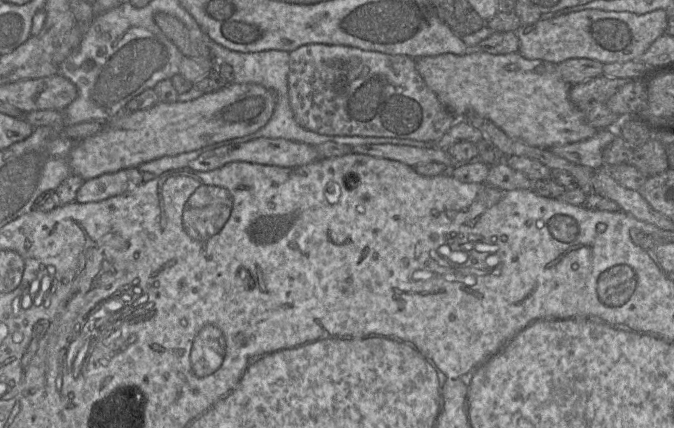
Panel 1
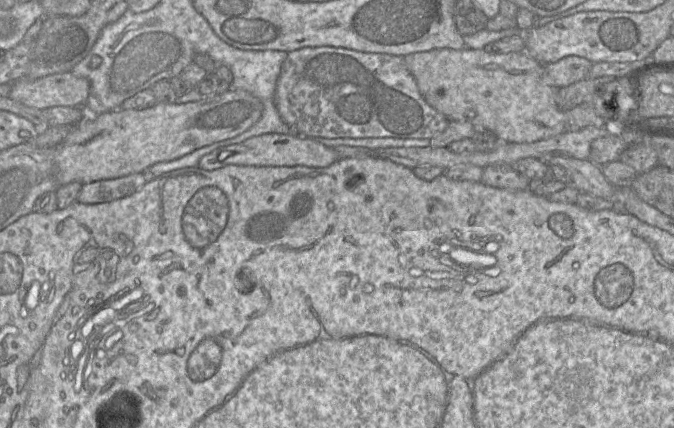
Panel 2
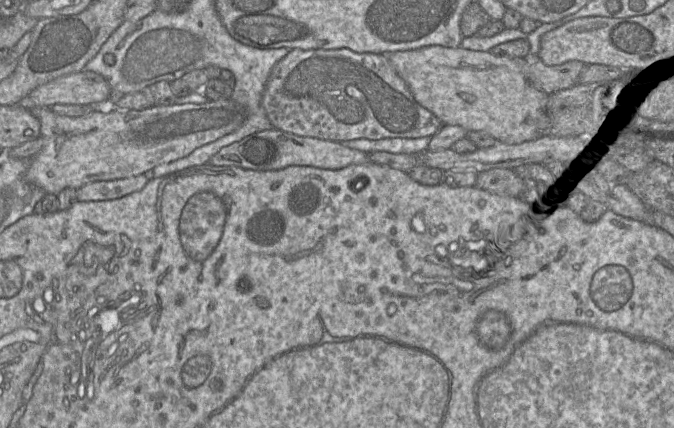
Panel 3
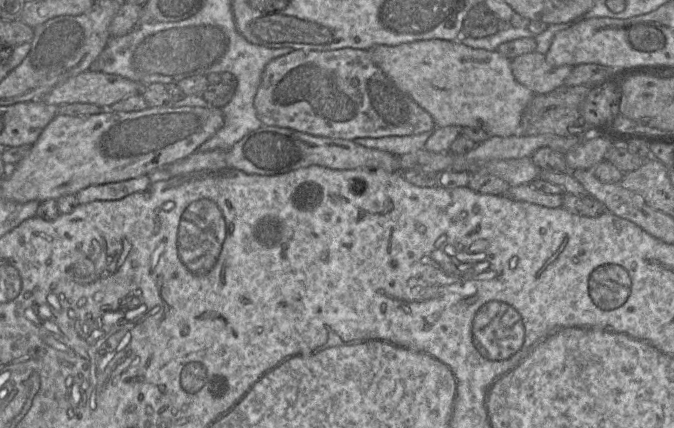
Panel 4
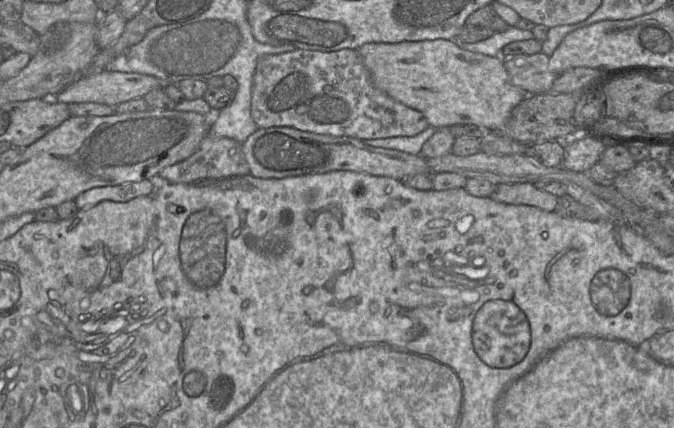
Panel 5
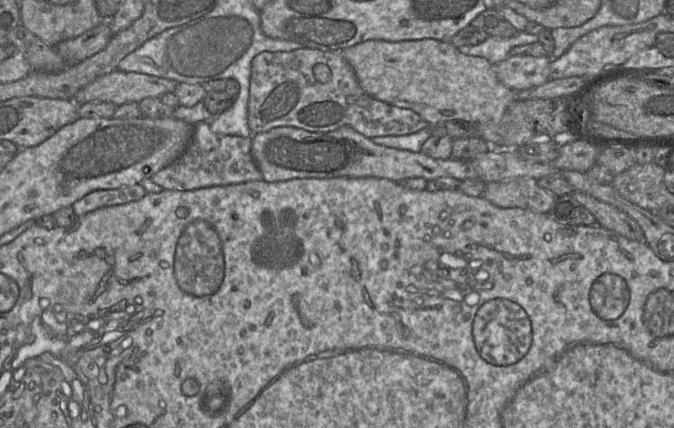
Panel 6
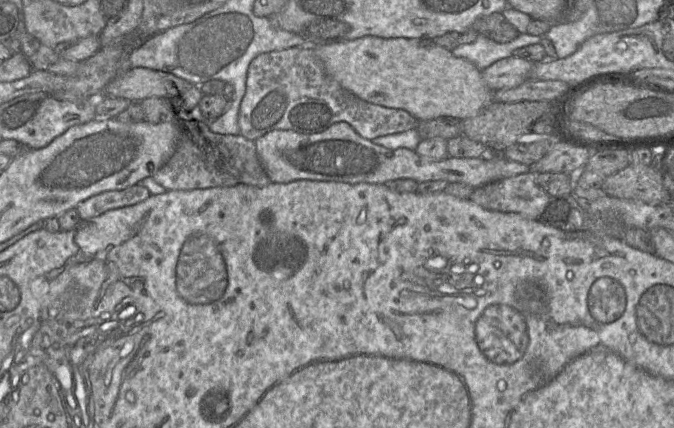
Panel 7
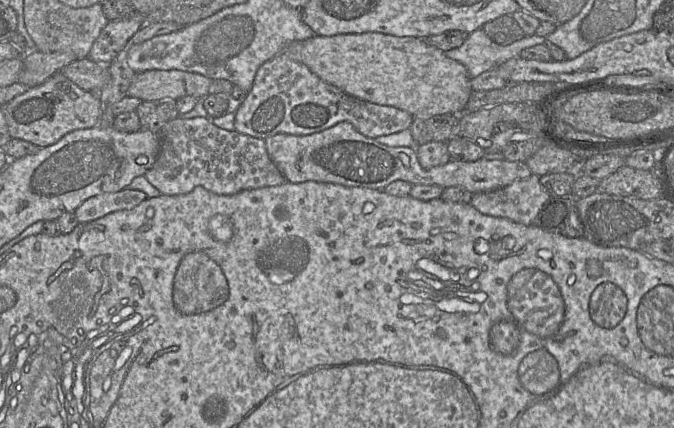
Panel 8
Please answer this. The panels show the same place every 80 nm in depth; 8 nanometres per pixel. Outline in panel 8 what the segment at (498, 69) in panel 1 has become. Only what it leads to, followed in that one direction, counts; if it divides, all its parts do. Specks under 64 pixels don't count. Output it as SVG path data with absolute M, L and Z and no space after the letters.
M380 32L314 35L289 43L281 53L306 65L323 81L351 96L402 109L414 118L462 114L472 92L466 68L417 37Z

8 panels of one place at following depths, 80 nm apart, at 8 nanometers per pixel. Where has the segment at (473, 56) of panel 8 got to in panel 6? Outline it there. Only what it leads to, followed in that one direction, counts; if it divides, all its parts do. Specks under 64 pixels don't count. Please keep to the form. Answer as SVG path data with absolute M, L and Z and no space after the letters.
M517 32L516 35L509 38L489 36L480 44L463 45L458 49L466 55L484 57L495 66L510 56L510 50L513 47L536 42L538 42L538 35Z

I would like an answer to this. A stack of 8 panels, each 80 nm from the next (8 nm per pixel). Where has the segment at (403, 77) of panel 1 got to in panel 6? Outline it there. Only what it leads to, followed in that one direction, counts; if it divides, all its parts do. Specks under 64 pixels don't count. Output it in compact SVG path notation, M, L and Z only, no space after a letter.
M300 48L289 52L262 52L252 59L248 124L252 134L282 126L291 126L310 132L330 132L342 126L350 126L369 139L378 136L412 134L429 126L413 110L400 108L368 95L359 85L342 51L322 51L310 48Z

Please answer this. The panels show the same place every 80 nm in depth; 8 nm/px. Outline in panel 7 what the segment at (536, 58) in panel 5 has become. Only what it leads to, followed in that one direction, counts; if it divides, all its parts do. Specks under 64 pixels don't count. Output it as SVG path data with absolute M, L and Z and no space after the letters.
M512 55L485 68L482 77L492 91L514 88L530 78L533 65L531 61Z

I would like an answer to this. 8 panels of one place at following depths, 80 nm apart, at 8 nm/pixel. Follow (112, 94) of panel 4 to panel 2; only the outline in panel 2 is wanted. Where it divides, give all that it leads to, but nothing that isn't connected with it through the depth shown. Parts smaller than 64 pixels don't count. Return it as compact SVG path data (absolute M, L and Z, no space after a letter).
M66 72L36 80L19 79L12 83L8 98L39 110L58 106L83 107L89 90L87 79Z

